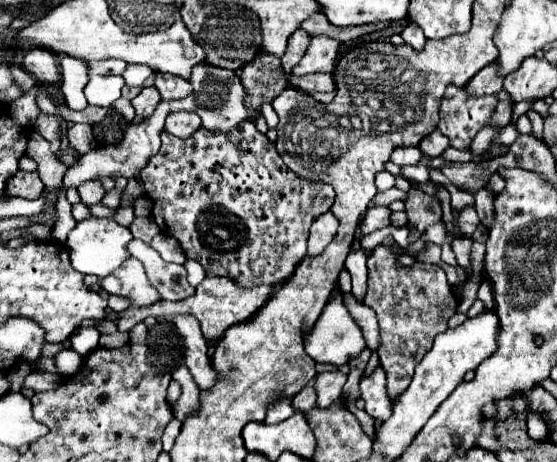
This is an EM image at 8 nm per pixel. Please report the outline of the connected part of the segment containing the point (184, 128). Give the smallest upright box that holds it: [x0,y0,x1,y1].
[165,112,201,138]

